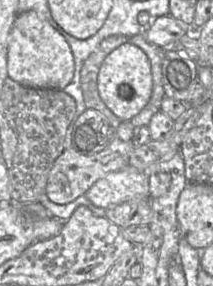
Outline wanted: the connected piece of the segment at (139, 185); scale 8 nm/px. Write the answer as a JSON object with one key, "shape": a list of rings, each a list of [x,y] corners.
{"shape":[[[124,167],[108,173],[93,184],[85,196],[96,207],[103,209],[126,202],[148,200],[148,170],[144,172]]]}

